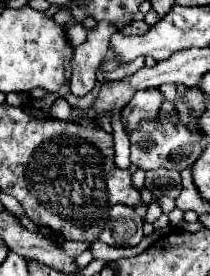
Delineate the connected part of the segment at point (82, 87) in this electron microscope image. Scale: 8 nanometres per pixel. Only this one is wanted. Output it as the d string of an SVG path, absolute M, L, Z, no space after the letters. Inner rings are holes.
M98 22L94 28L86 30L86 42L74 48L72 54L72 78L70 88L74 96L88 94L96 84L96 68L106 56L106 42L114 32L110 22Z

